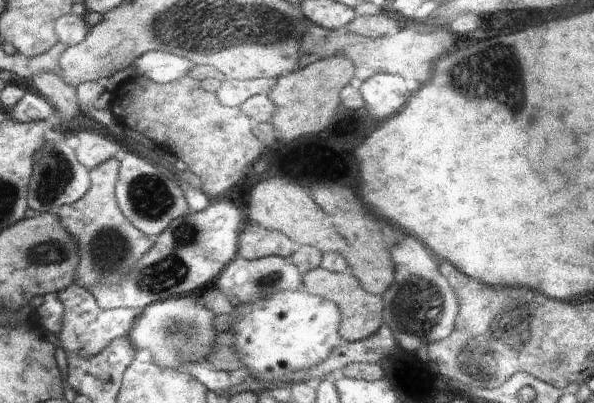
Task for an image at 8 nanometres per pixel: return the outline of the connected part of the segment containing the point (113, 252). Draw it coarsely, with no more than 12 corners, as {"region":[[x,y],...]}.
{"region":[[117,161],[55,213],[77,286],[115,287],[152,247],[115,203]]}

